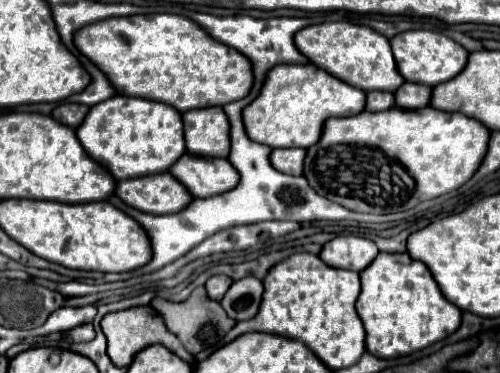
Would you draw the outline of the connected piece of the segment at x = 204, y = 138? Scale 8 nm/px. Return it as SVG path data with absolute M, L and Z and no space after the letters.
M201 108L183 112L187 126L187 152L195 156L227 158L231 150L229 120L223 108Z

